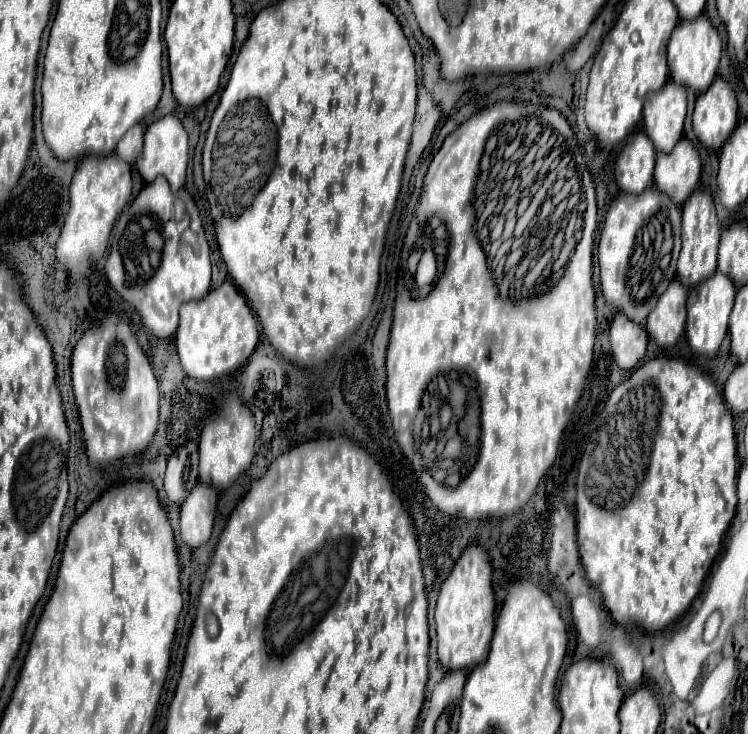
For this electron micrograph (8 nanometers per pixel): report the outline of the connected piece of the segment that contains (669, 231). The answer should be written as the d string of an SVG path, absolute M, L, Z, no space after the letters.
M651 184L643 196L619 194L611 200L599 238L599 278L607 304L621 310L633 322L643 324L657 298L675 280L681 250L681 208L671 204Z

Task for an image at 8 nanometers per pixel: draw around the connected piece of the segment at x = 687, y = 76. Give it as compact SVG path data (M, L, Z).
M705 14L697 16L695 20L681 20L675 26L675 32L671 34L669 46L667 46L667 60L671 64L671 78L677 84L683 84L687 88L693 88L695 92L705 92L707 86L713 82L721 58L721 34L719 30L709 22Z

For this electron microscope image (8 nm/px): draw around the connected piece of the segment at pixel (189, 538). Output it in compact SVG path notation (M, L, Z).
M199 482L181 504L181 538L189 548L205 544L213 530L217 492L211 484Z

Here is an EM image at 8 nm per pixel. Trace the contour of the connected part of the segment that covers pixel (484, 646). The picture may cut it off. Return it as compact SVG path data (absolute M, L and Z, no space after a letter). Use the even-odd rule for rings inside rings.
M469 544L455 568L441 584L441 592L435 606L437 622L437 654L443 668L451 670L471 670L481 664L489 654L489 642L495 626L495 596L491 588L491 562L489 554L479 544Z

